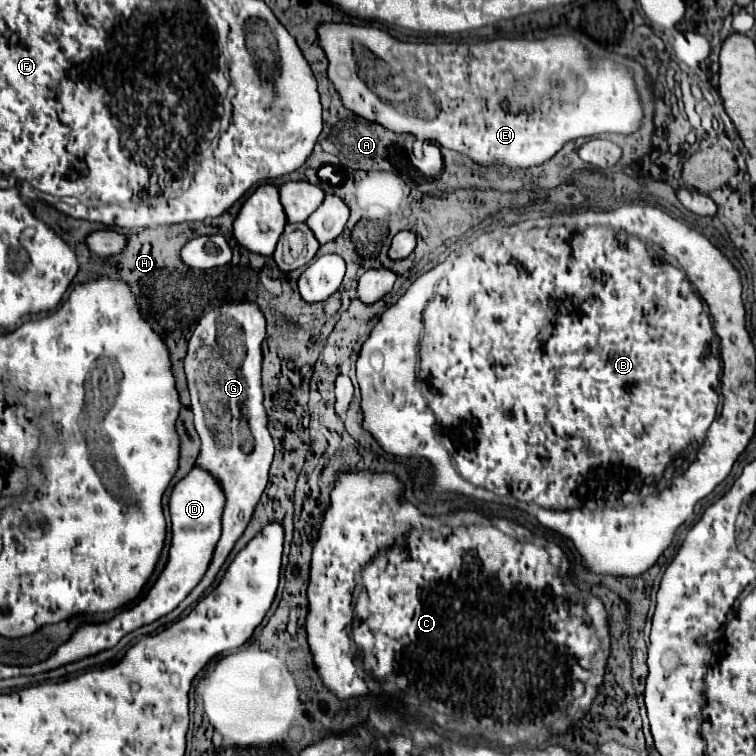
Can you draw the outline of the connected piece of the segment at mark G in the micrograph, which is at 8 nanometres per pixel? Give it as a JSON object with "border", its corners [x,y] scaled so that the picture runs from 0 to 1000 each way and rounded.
{"border":[[[299,399],[265,421],[249,455],[243,489],[254,524],[257,563],[267,582],[267,595],[259,614],[291,635],[299,653],[299,672],[294,683],[294,709],[283,728],[283,738],[267,770],[235,802],[233,810],[238,812],[249,802],[259,799],[283,770],[291,749],[331,690],[331,683],[354,640],[354,622],[362,606],[362,582],[354,571],[354,548],[349,540],[344,495],[349,439],[352,423],[339,402]]]}

